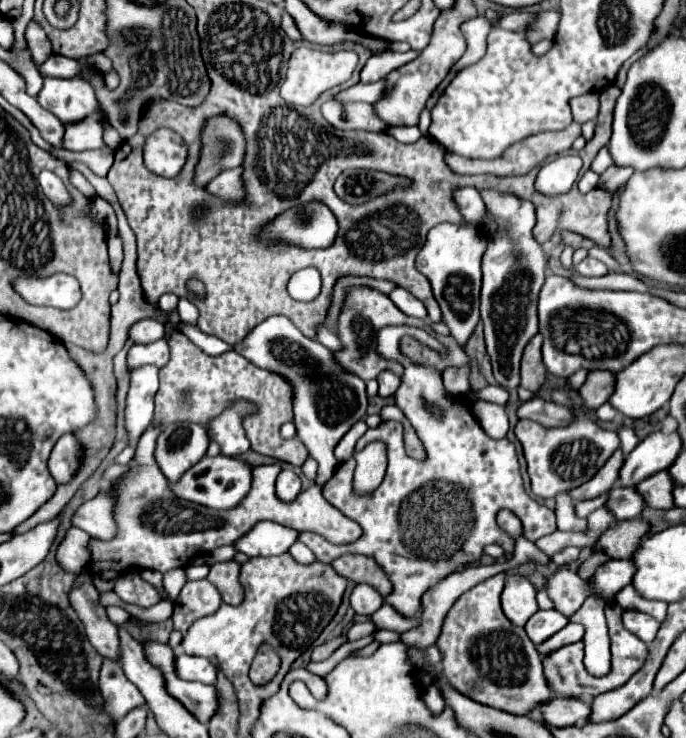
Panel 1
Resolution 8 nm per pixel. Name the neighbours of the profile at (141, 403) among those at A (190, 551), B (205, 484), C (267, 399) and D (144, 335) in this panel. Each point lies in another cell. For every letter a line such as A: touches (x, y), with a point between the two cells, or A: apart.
A: touches (141, 435)
B: apart
C: touches (154, 396)
D: apart

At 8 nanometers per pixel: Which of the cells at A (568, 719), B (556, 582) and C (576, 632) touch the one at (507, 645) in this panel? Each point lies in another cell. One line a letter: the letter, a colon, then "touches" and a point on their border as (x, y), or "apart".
A: touches (544, 703)
B: apart
C: touches (538, 651)

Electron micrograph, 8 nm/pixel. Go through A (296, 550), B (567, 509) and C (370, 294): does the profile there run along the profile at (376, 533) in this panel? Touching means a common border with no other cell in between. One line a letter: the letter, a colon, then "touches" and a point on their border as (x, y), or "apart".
A: touches (308, 548)
B: touches (555, 518)
C: touches (406, 325)

